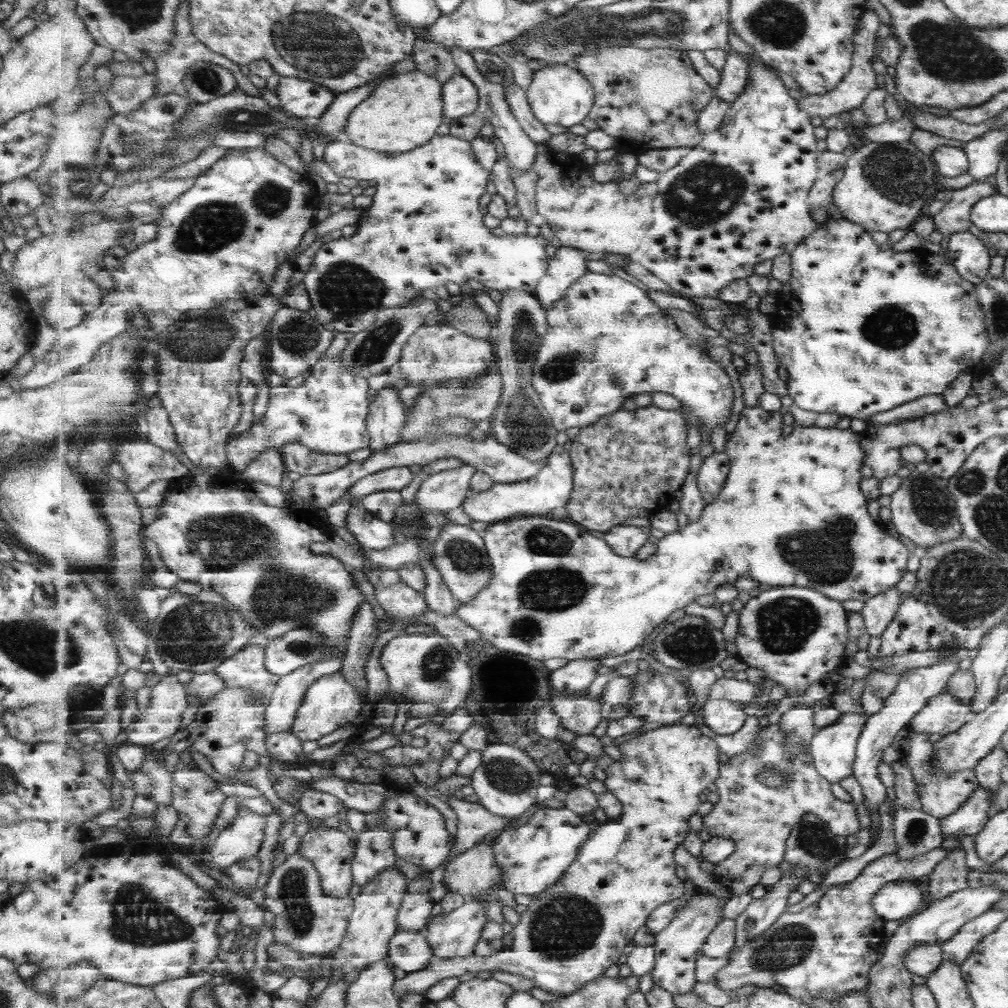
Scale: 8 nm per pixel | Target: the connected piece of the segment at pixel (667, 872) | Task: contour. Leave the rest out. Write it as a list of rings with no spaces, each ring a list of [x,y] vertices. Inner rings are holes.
[[[694,723],[660,726],[621,743],[619,748],[623,758],[605,768],[606,779],[603,781],[607,792],[613,793],[623,803],[623,814],[616,821],[616,828],[624,831],[627,840],[619,848],[617,858],[603,864],[579,864],[577,858],[556,886],[533,896],[534,903],[520,914],[520,921],[513,928],[511,947],[493,956],[474,954],[465,958],[441,958],[435,955],[426,969],[406,973],[402,979],[396,980],[394,991],[400,1001],[410,992],[425,994],[431,986],[445,978],[479,970],[518,974],[531,979],[535,986],[556,994],[558,998],[573,994],[619,962],[621,954],[632,947],[638,929],[646,926],[647,919],[655,909],[685,894],[685,881],[677,876],[675,850],[685,842],[691,831],[689,818],[699,810],[701,794],[707,793],[709,784],[719,778],[722,766],[719,746],[713,738],[702,734]]]

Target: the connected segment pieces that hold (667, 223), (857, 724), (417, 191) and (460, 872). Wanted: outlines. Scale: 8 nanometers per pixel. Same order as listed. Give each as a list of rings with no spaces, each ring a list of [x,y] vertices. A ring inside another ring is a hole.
[[[750,55],[746,57],[750,63],[751,82],[745,92],[731,103],[731,110],[727,112],[723,125],[712,133],[707,134],[707,138],[702,144],[693,147],[691,153],[685,156],[677,166],[667,172],[661,173],[657,181],[660,186],[660,193],[655,195],[655,230],[651,230],[651,236],[645,240],[645,250],[641,254],[635,254],[635,262],[642,265],[645,270],[651,271],[655,276],[664,280],[675,291],[682,296],[693,298],[716,298],[717,293],[730,282],[739,279],[749,278],[755,274],[755,267],[766,260],[773,260],[775,257],[785,253],[792,253],[806,237],[819,229],[820,221],[813,217],[812,207],[808,204],[811,189],[814,188],[818,177],[818,157],[817,136],[815,136],[815,126],[804,110],[799,108],[799,99],[792,96],[792,91],[787,90],[781,78],[771,66],[764,61],[753,59]]]
[[[846,712],[837,722],[820,728],[817,734],[814,734],[810,742],[810,753],[814,756],[819,774],[822,774],[830,783],[840,783],[853,773],[854,758],[857,756],[857,740],[865,725],[866,717],[863,713]]]
[[[436,135],[427,145],[421,146],[419,149],[411,150],[403,153],[383,153],[375,150],[363,148],[363,146],[356,146],[346,140],[337,143],[329,144],[324,149],[323,160],[332,170],[339,176],[347,178],[371,179],[375,182],[376,191],[374,193],[372,205],[363,211],[361,221],[357,223],[357,231],[349,237],[340,237],[339,239],[329,239],[315,254],[312,265],[305,275],[303,284],[309,291],[312,305],[317,312],[318,321],[331,330],[337,330],[339,333],[357,333],[362,330],[368,330],[369,326],[376,322],[377,313],[384,308],[406,307],[414,303],[414,301],[421,300],[423,290],[427,288],[435,289],[438,286],[447,284],[447,282],[454,282],[455,284],[463,284],[469,280],[477,280],[485,288],[499,290],[501,292],[506,290],[523,291],[534,293],[538,288],[538,284],[543,277],[546,276],[550,268],[550,258],[547,256],[547,244],[549,242],[540,235],[529,236],[526,233],[523,235],[506,235],[495,236],[491,232],[491,228],[487,228],[483,224],[483,214],[481,214],[482,197],[487,195],[487,182],[491,179],[491,172],[485,170],[479,160],[475,151],[473,151],[471,141],[463,138],[456,138],[453,136]]]
[[[496,830],[488,834],[483,844],[477,844],[469,850],[463,851],[455,860],[452,860],[444,870],[442,882],[446,883],[447,891],[458,892],[461,896],[473,898],[477,892],[493,895],[496,884],[502,884],[502,872],[494,855],[494,846],[502,830]]]

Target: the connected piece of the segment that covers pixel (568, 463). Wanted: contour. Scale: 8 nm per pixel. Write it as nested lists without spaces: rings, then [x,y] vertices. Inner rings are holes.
[[[557,445],[544,469],[533,478],[514,483],[495,483],[491,490],[472,492],[465,499],[463,510],[473,521],[496,523],[499,520],[550,516],[555,508],[566,507],[574,493],[575,467],[563,445]]]

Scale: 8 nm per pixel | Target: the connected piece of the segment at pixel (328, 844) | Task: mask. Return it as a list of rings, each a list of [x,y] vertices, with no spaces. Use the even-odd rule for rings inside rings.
[[[311,828],[302,837],[298,852],[307,857],[318,868],[323,890],[327,895],[337,898],[349,897],[354,884],[353,861],[356,857],[356,842],[337,828]]]

